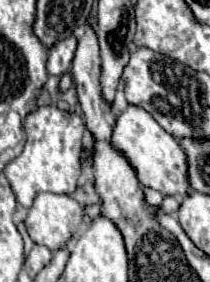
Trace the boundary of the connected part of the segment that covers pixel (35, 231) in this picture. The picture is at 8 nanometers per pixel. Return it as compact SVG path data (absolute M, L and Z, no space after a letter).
M37 193L25 219L25 227L35 243L57 251L73 241L73 233L79 231L83 219L85 209L69 195Z

